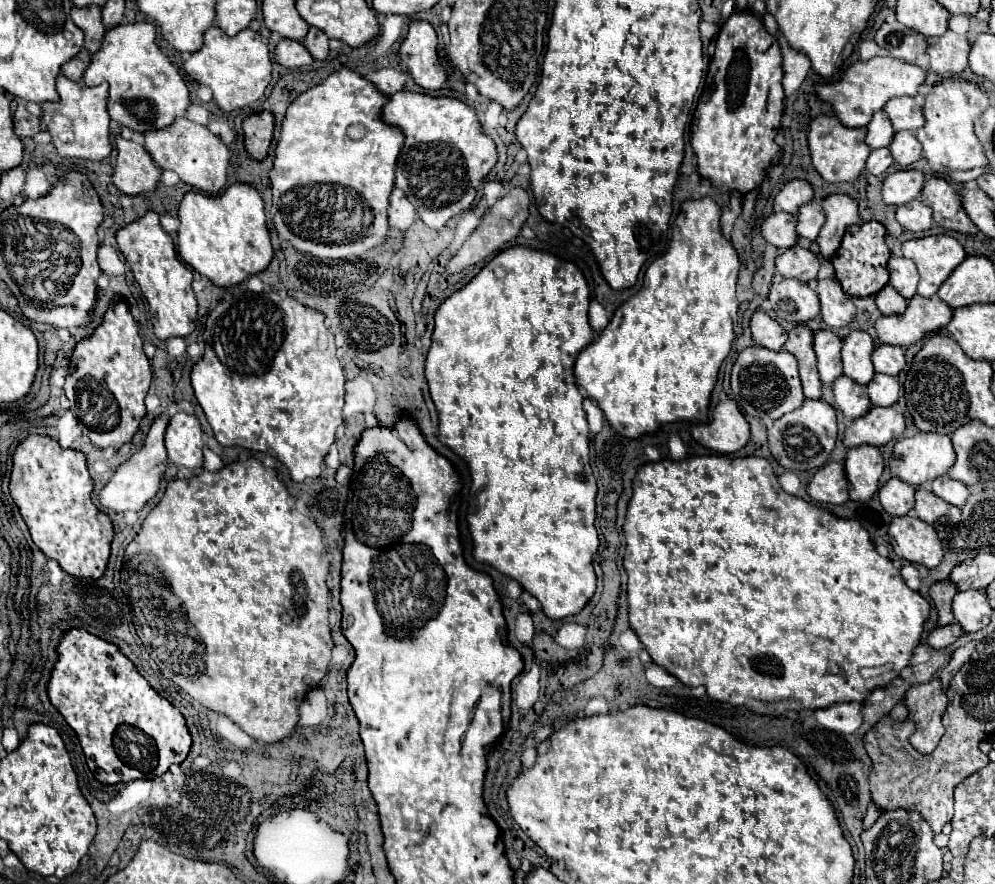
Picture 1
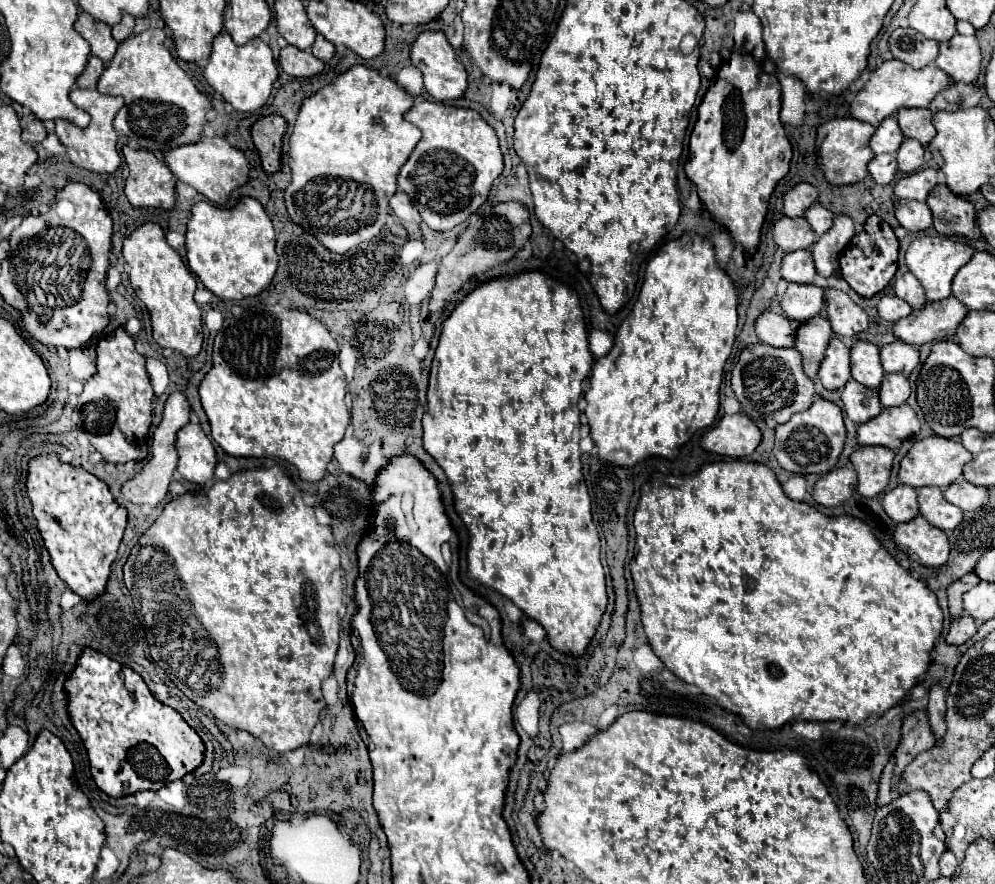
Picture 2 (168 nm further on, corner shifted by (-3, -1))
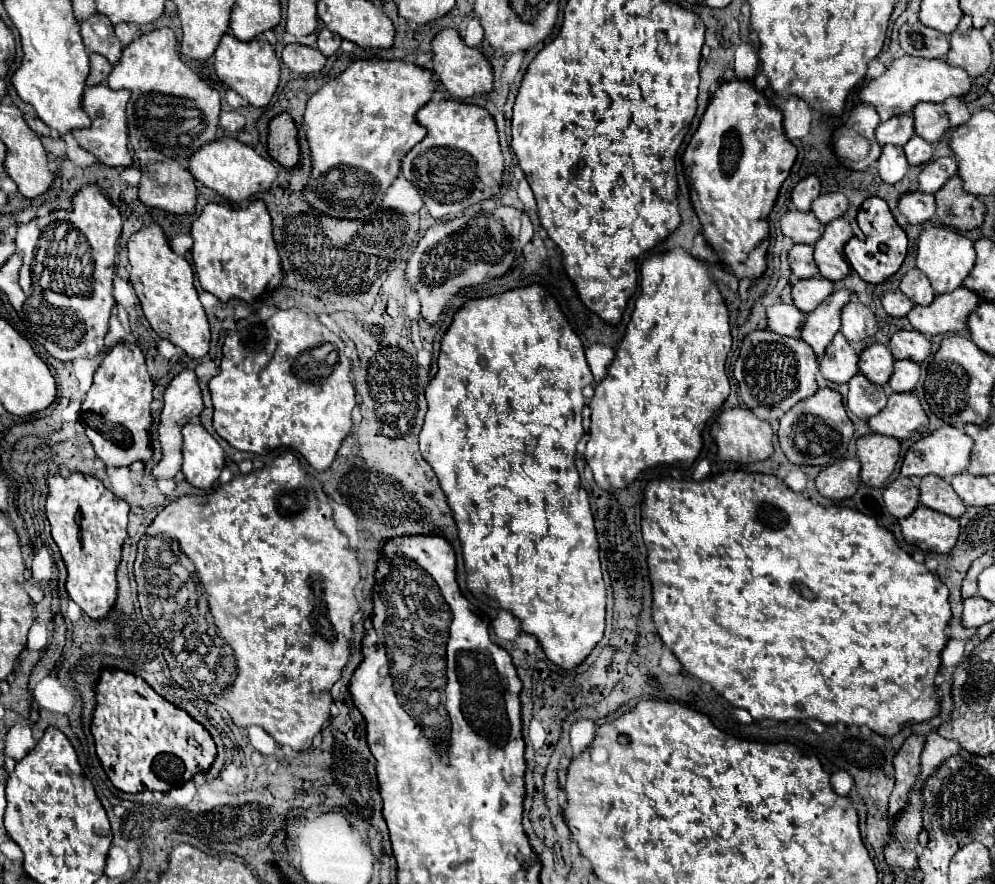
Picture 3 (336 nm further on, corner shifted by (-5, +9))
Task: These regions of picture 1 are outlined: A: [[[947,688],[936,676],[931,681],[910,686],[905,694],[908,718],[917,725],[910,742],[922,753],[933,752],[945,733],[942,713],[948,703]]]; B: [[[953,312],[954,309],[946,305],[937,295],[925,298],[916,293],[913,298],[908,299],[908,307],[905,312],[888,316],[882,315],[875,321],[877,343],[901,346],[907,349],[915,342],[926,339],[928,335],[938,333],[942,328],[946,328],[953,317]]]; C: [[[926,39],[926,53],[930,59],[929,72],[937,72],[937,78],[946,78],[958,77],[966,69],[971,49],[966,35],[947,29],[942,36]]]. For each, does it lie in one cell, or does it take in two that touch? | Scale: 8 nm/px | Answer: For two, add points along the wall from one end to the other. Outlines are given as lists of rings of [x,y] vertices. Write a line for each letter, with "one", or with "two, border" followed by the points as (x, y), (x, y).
A: one
B: one
C: one

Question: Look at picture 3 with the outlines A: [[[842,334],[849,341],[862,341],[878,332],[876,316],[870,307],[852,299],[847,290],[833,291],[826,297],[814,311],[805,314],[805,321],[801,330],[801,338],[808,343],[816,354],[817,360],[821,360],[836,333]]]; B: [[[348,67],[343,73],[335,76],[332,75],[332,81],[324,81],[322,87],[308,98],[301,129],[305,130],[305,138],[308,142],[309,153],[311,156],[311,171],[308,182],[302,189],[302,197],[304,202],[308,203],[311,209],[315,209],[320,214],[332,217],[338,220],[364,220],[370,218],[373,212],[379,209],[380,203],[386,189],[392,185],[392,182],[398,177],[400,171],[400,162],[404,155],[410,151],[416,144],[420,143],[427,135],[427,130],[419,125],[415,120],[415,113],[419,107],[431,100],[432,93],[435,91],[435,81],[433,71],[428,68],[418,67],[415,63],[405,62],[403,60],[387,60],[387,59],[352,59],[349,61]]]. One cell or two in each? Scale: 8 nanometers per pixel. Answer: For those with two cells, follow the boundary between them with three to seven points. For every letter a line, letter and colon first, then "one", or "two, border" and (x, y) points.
A: two, border (851, 298), (840, 311), (839, 331)
B: one

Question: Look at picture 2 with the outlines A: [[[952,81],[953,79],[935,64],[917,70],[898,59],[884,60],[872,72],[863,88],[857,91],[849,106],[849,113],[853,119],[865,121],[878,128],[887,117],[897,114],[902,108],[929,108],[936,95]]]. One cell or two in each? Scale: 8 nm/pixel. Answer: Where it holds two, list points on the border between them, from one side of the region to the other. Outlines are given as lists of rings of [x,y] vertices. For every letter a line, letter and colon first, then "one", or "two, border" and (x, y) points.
A: one

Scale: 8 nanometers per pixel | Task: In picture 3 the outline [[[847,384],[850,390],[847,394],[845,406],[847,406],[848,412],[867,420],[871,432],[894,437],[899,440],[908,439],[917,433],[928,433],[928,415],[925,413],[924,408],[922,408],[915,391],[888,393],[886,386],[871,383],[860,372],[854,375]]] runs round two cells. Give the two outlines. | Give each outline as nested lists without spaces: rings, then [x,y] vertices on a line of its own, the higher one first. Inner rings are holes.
[[[860,372],[847,384],[850,388],[845,402],[848,412],[868,420],[884,409],[888,396],[886,386],[871,383]]]
[[[915,391],[907,393],[888,393],[887,403],[884,409],[867,420],[871,432],[894,437],[899,440],[908,439],[909,437],[915,436],[917,433],[928,433],[928,415],[925,413],[918,399]]]

